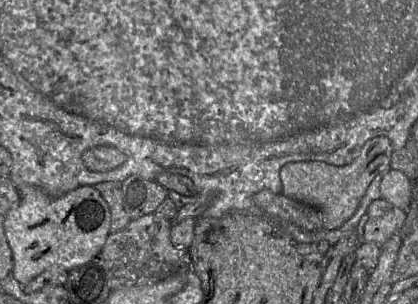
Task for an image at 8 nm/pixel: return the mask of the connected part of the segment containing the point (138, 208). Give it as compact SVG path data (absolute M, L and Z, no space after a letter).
M129 176L121 182L124 210L132 220L155 213L157 207L168 197L167 191L154 180Z

